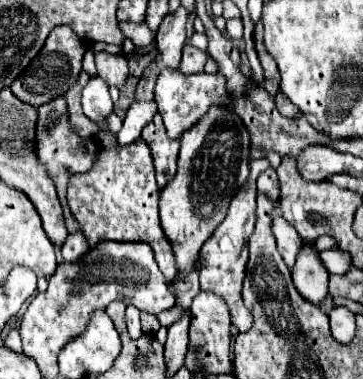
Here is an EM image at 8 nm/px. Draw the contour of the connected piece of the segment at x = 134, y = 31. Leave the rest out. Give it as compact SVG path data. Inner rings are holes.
M119 21L121 33L125 35L127 41L133 43L133 47L145 47L155 39L155 33L149 29L145 21L133 23L133 21Z

